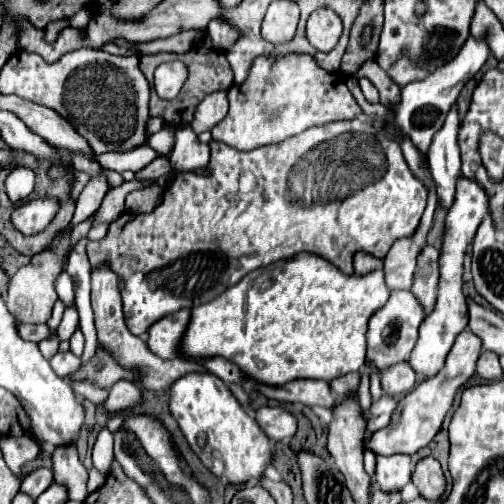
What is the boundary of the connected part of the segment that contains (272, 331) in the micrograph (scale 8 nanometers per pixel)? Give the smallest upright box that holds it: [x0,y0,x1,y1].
[181,252,391,386]

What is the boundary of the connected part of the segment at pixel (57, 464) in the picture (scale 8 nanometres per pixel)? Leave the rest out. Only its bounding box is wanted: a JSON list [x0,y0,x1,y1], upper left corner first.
[53,444,87,502]

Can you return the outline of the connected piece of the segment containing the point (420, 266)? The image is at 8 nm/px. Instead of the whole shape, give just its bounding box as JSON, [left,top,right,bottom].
[411,244,439,314]

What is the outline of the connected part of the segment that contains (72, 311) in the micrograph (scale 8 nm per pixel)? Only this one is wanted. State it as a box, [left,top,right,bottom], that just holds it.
[57,304,79,340]

